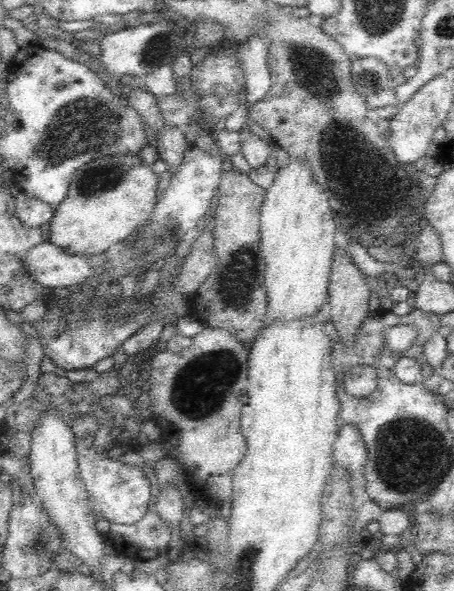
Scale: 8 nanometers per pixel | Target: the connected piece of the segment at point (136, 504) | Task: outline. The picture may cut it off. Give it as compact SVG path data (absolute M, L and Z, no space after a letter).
M88 435L76 436L76 450L78 450L78 467L82 481L88 490L88 500L90 509L94 512L94 517L108 519L110 523L124 525L134 525L138 523L146 513L148 503L150 503L150 480L144 475L137 465L122 463L119 459L112 459L107 455L107 449L102 452L94 451L92 439Z

